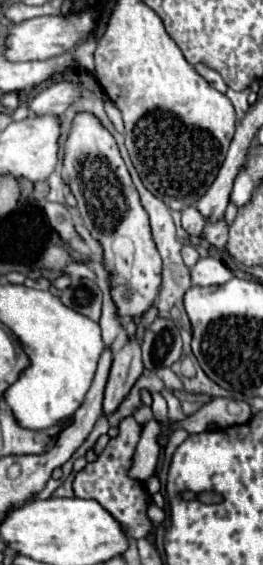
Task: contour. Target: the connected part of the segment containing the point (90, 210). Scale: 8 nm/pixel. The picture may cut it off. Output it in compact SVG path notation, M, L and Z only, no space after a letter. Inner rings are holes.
M78 112L64 144L62 178L78 200L78 210L92 238L102 244L104 268L110 274L112 302L120 316L142 316L160 294L162 260L152 242L148 214L140 204L130 172L114 136L92 112Z

